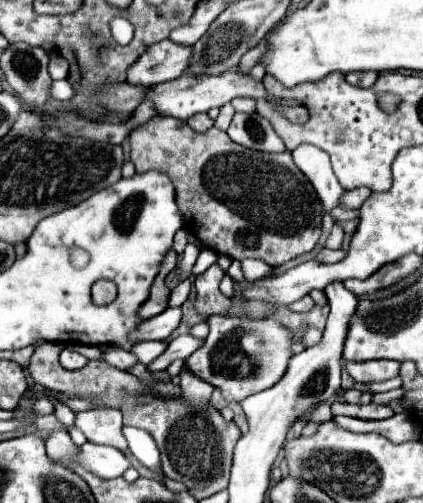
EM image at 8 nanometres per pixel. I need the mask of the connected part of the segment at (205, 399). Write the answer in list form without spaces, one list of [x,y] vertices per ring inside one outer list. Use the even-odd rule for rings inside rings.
[[[181,370],[181,388],[183,388],[183,400],[187,402],[199,402],[199,404],[209,404],[211,392],[215,390],[209,382],[197,378],[191,370]]]

